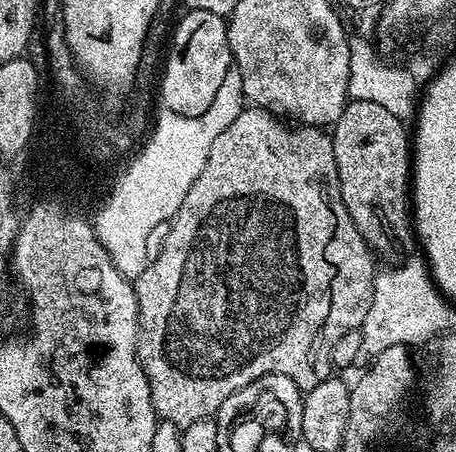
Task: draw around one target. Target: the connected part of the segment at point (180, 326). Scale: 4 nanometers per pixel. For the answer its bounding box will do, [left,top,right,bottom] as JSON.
[133,106,377,428]

